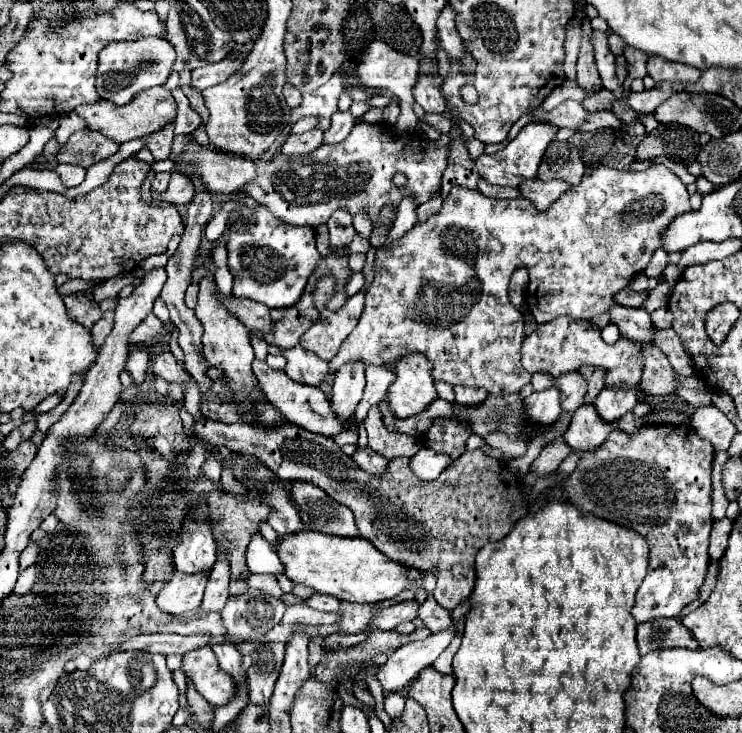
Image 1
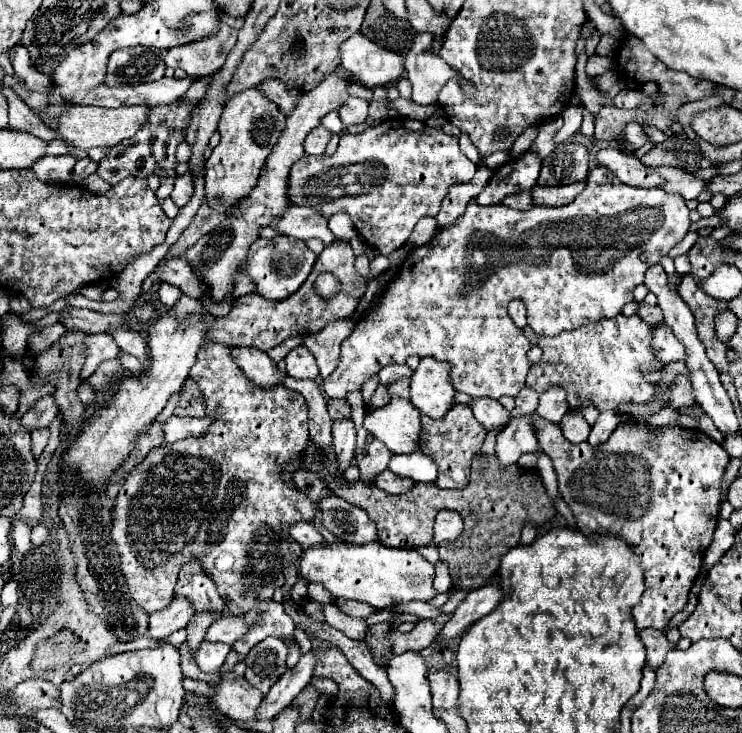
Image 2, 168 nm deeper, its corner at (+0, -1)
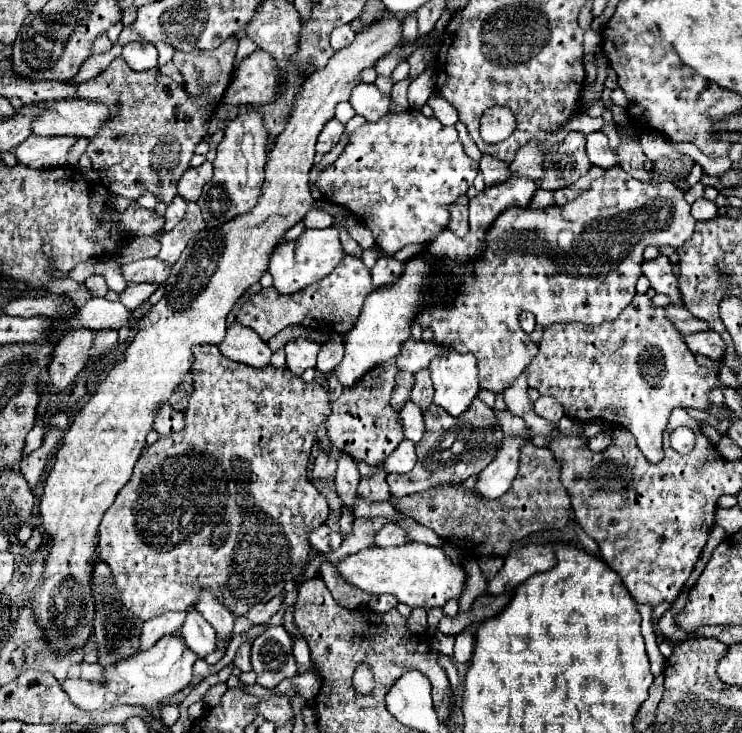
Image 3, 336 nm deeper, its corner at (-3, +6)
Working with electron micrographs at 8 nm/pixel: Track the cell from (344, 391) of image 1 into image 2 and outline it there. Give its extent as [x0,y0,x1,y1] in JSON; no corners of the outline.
[332,421,356,471]

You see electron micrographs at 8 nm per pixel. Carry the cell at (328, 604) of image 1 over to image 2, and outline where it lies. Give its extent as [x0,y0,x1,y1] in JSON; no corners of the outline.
[338,599,376,617]

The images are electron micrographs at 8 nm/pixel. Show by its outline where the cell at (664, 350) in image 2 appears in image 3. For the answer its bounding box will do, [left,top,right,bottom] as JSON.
[683,330,723,360]

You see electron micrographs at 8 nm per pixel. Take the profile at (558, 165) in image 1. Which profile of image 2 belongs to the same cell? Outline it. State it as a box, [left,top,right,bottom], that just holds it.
[538,143,590,187]

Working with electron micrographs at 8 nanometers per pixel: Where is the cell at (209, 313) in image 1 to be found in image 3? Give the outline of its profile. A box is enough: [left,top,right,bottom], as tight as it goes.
[99,346,331,620]

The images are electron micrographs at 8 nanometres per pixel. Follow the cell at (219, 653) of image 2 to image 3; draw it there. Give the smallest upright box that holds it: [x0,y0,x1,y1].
[179,610,215,660]

